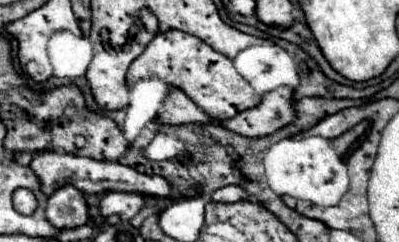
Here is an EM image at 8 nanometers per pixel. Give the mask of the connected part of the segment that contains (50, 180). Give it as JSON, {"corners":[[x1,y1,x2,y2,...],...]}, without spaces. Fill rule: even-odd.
{"corners":[[43,150,43,152,37,152,37,156,31,160,29,166,33,168,33,172,37,174,37,178,41,182,41,192,47,196,51,196,59,186,65,186,65,184,71,184,87,194,117,190,117,192,133,192,133,194,159,196,159,198,171,196,171,182,165,180,163,176,145,176,145,174,139,174,137,170,123,166,119,162,99,162,93,158,83,158,83,156,75,156,75,154,67,154,67,152,61,154,61,152]]}

